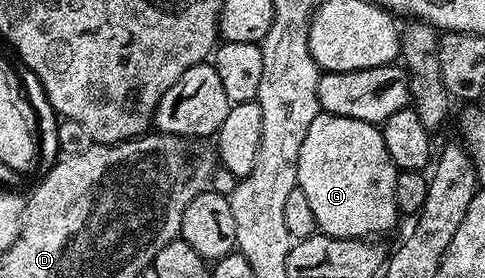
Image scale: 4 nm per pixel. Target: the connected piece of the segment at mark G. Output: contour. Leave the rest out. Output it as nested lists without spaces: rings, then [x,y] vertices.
[[[320,111],[305,133],[305,142],[301,142],[301,154],[297,154],[297,186],[305,190],[313,218],[317,218],[318,231],[333,238],[361,240],[389,231],[399,216],[399,176],[400,169],[389,158],[389,150],[385,150],[382,131],[357,118],[341,118]]]

